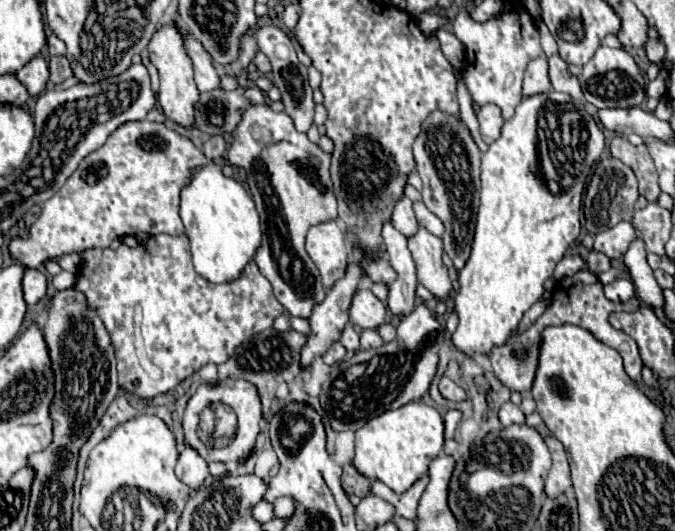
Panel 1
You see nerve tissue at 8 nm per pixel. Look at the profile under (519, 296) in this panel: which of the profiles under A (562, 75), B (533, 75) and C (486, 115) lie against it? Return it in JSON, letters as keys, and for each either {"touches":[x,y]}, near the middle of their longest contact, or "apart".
{"A":{"touches":[567,94]},"B":{"touches":[536,95]},"C":{"touches":[499,134]}}

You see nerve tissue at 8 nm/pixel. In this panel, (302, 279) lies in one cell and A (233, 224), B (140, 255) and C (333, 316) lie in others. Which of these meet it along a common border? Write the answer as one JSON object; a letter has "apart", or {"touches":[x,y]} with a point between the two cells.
{"A":{"touches":[258,216]},"B":{"touches":[271,286]},"C":{"touches":[318,303]}}

